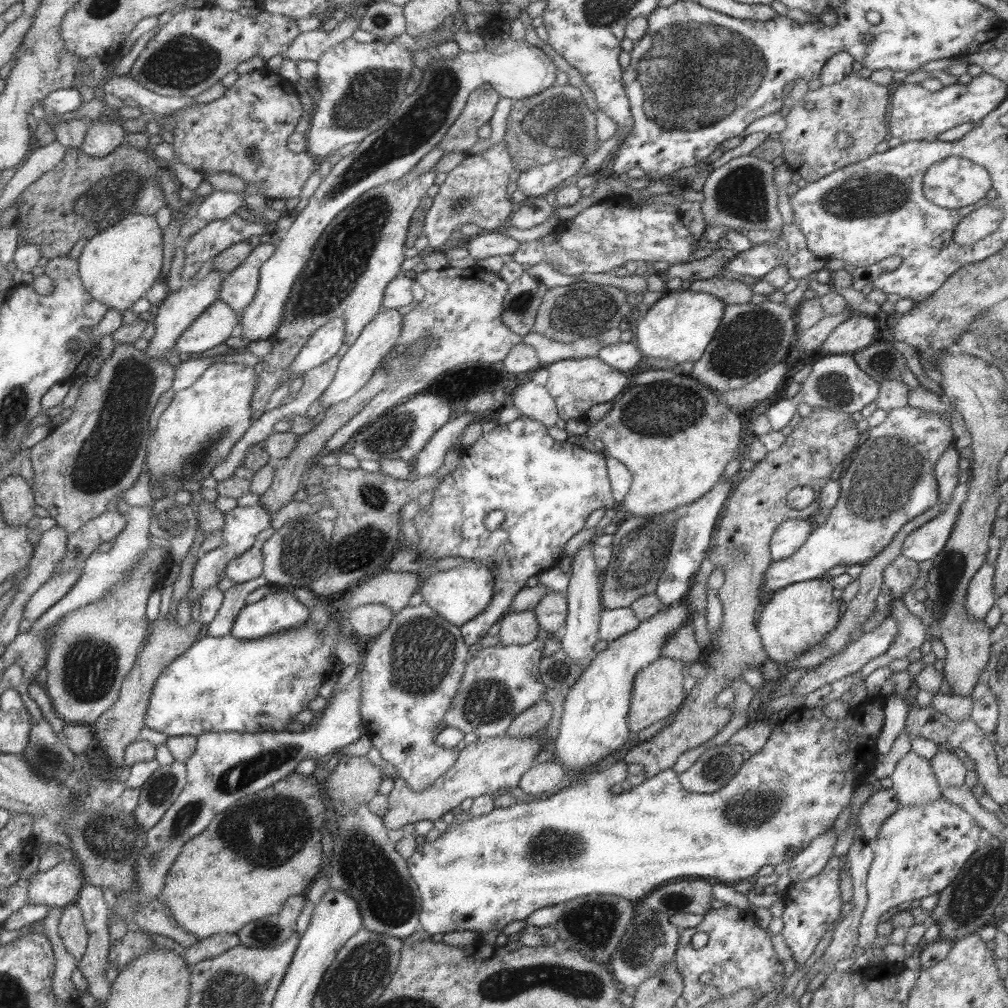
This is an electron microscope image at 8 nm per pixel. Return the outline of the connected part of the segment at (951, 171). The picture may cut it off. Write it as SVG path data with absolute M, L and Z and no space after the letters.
M951 155L929 166L922 179L921 191L924 199L929 200L929 203L954 210L985 199L985 193L991 188L993 188L991 176L981 166Z

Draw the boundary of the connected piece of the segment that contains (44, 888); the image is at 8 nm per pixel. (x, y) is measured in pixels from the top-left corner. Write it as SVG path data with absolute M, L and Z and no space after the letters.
M63 860L42 873L29 876L26 900L29 904L64 907L78 896L84 877L78 862Z

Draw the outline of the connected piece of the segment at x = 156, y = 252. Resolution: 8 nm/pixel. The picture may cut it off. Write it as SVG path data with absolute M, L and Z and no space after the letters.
M133 214L124 217L111 226L105 228L96 235L87 239L78 256L78 276L83 289L93 296L93 300L99 300L109 310L123 312L131 307L138 299L157 283L161 273L161 254L163 243L161 240L162 229L155 223L153 215Z

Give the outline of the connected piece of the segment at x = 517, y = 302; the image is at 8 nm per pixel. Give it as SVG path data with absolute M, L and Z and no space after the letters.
M527 273L508 285L503 297L502 320L511 332L525 336L534 325L534 319L540 304L540 283Z

